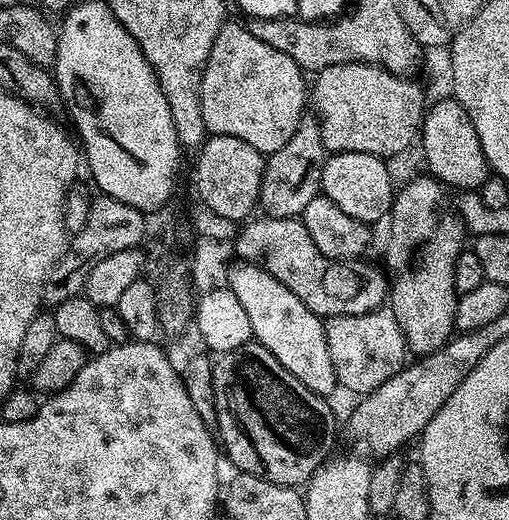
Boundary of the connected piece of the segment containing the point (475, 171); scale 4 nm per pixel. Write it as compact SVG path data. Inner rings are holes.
M447 96L432 106L430 103L423 115L422 142L423 158L431 169L428 170L430 177L439 179L444 187L456 186L459 192L475 192L489 177L487 157L481 148L481 140L477 140L477 128L473 128L473 120L469 120L465 108L454 97Z

